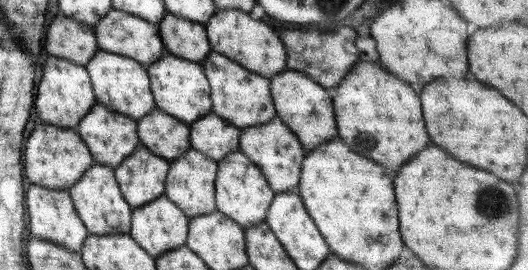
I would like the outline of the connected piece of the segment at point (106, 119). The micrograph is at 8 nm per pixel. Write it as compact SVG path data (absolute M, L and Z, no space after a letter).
M98 103L92 105L88 114L80 119L77 130L83 143L88 147L95 164L116 168L127 156L140 146L136 132L136 123L127 116L112 112Z

